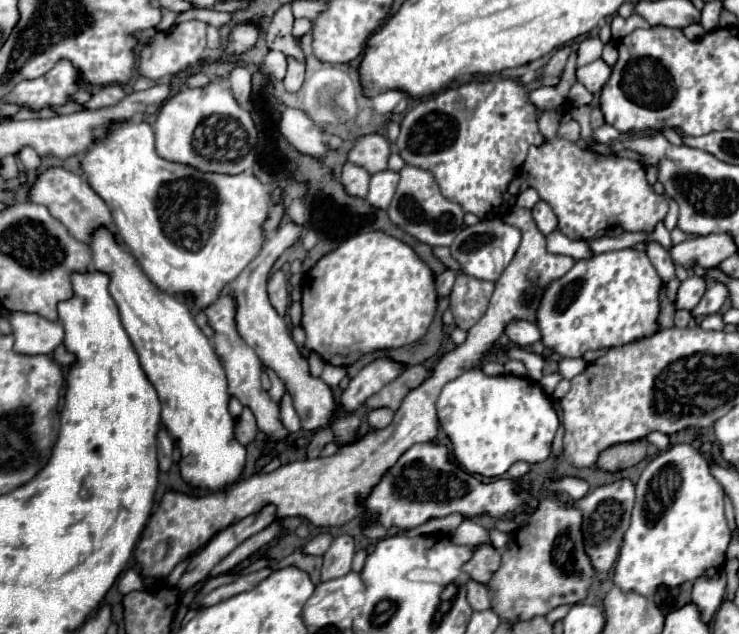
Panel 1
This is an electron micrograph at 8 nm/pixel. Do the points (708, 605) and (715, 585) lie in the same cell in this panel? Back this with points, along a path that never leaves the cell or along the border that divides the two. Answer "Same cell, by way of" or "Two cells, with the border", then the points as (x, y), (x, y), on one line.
Same cell, by way of (714, 595)

